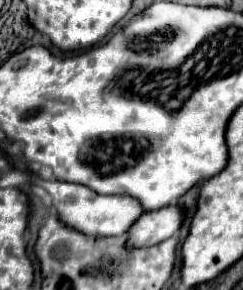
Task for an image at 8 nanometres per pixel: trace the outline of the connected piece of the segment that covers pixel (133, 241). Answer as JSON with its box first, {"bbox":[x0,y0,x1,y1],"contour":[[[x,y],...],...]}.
{"bbox":[127,206,183,248],"contour":[[[167,206],[163,210],[141,214],[135,224],[127,230],[127,248],[155,246],[175,234],[181,226],[183,212],[177,206]]]}

